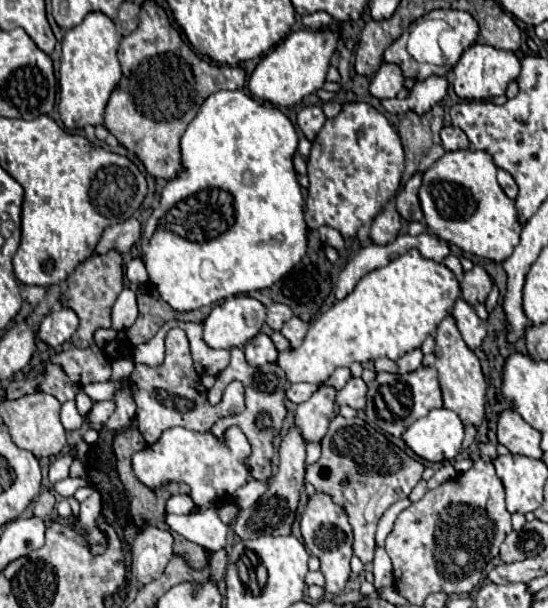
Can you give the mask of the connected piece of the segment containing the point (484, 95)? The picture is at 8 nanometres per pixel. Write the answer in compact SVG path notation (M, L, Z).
M476 43L460 57L460 61L454 65L452 73L454 73L452 87L454 87L454 93L460 99L486 101L490 97L504 95L508 83L518 79L518 75L520 75L520 61L518 61L518 57L512 51L500 51L500 49L494 49L490 45Z

